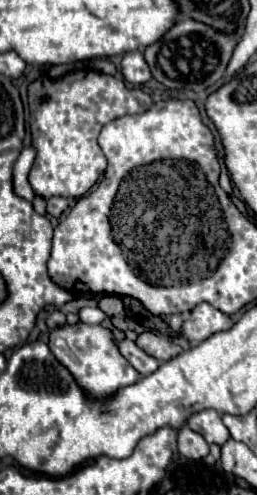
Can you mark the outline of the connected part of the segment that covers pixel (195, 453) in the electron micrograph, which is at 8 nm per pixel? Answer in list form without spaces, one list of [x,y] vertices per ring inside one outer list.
[[[182,426],[178,432],[178,452],[188,460],[202,460],[208,456],[208,444],[198,432]]]

